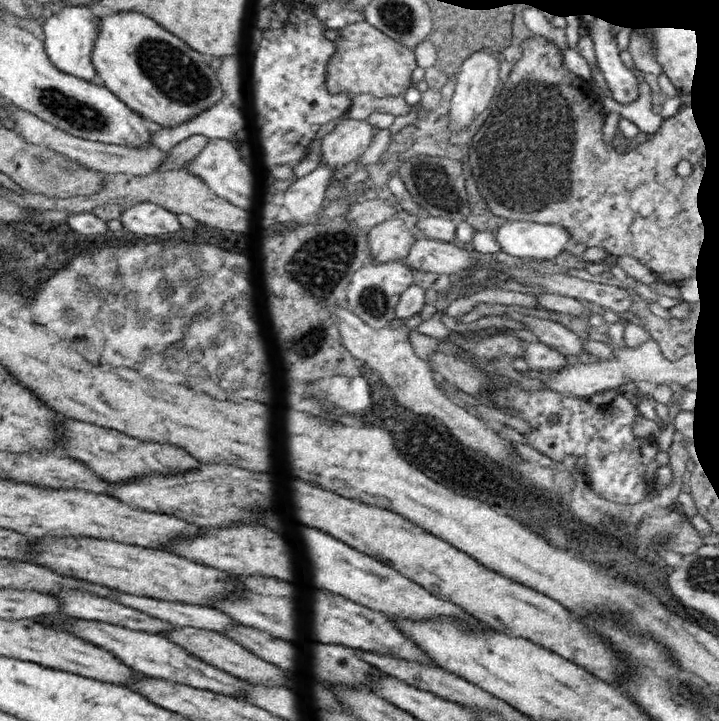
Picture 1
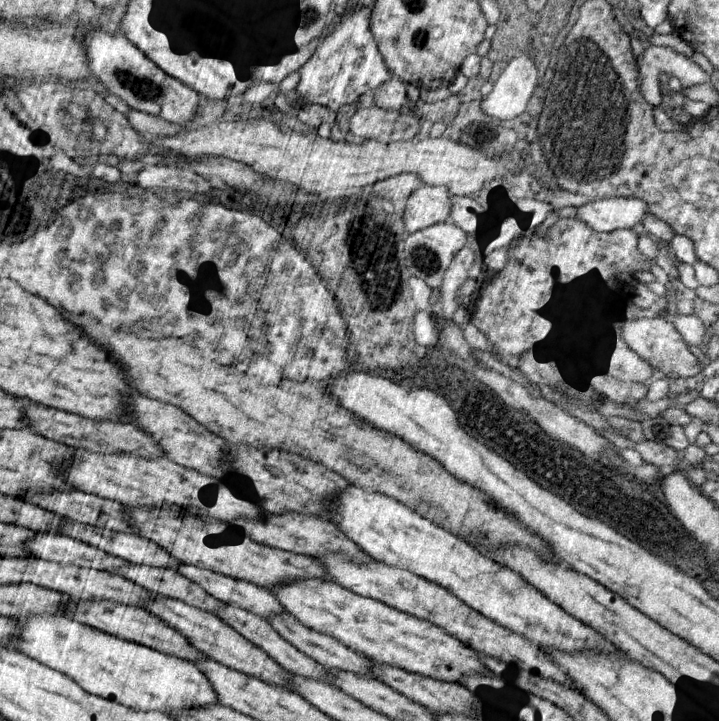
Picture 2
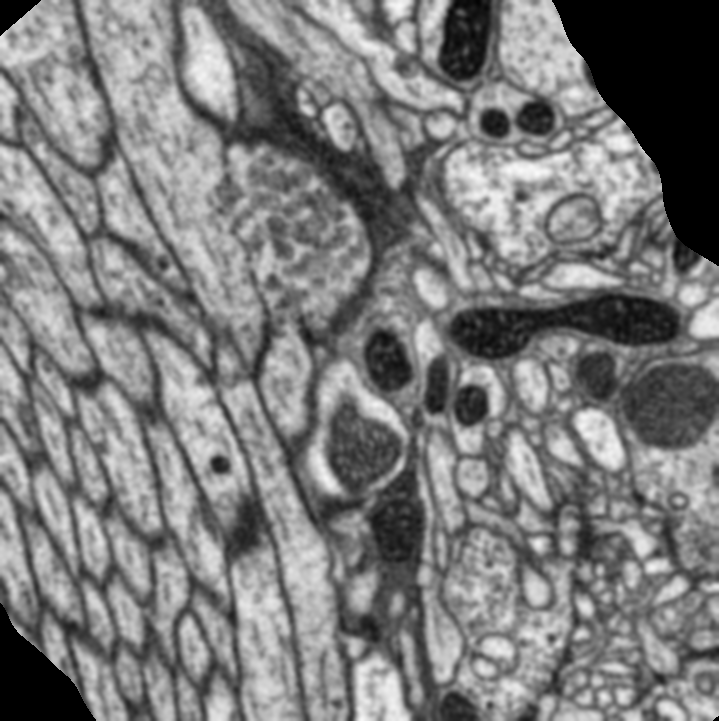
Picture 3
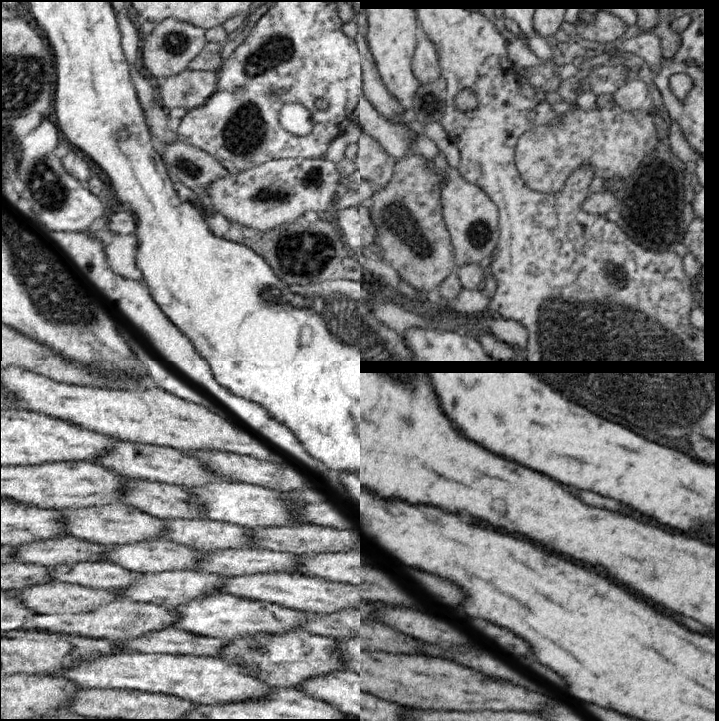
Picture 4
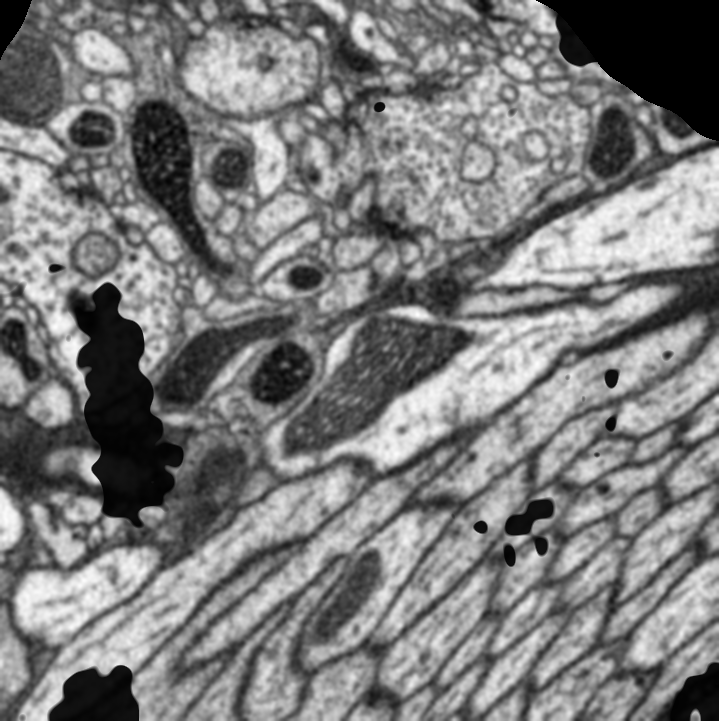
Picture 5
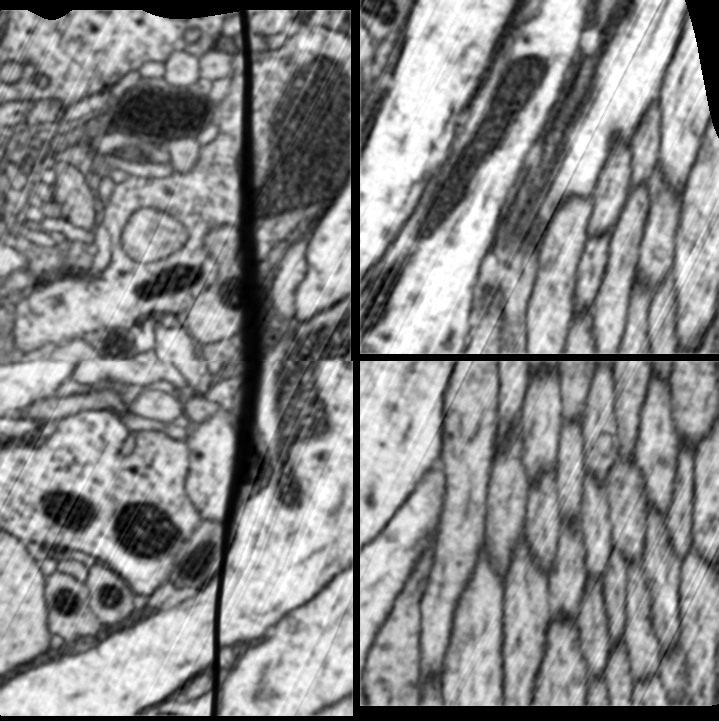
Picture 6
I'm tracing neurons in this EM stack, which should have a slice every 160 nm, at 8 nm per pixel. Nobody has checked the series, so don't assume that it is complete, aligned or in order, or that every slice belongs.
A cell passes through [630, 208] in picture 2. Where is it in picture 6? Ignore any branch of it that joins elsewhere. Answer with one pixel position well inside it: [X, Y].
[176, 348]

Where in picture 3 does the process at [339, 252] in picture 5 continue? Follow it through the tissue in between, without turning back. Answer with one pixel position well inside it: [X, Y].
[473, 478]

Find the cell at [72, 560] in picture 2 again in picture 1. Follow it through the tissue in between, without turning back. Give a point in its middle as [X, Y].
[2, 604]

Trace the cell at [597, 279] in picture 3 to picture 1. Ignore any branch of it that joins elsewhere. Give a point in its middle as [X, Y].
[343, 147]

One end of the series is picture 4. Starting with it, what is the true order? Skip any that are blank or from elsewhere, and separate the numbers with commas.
4, 6, 5, 3, 1, 2

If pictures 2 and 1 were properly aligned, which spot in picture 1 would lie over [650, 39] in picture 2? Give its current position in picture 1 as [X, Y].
[593, 65]

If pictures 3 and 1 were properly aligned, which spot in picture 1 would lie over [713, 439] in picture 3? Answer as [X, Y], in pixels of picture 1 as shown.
[582, 146]

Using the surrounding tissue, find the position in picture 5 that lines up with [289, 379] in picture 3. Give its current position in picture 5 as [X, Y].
[355, 453]

